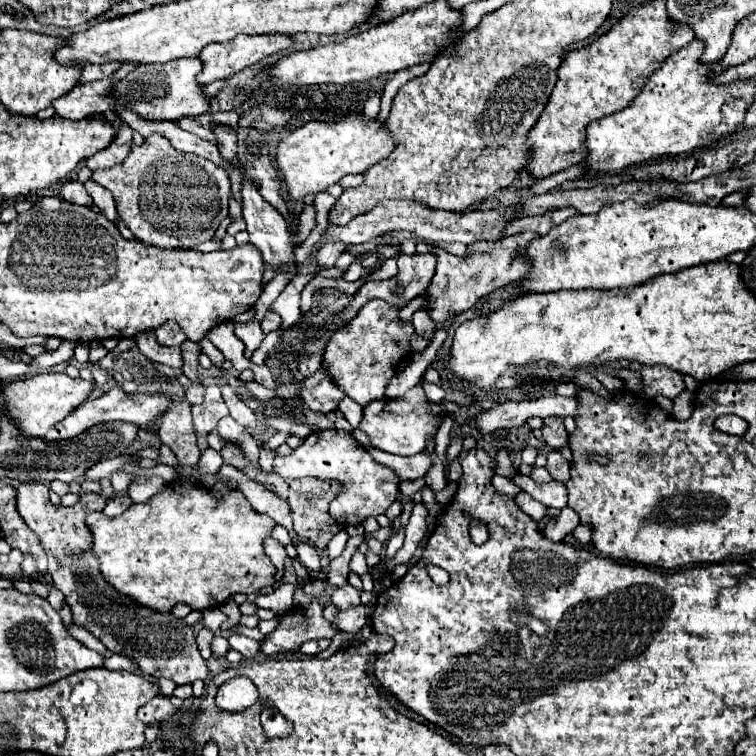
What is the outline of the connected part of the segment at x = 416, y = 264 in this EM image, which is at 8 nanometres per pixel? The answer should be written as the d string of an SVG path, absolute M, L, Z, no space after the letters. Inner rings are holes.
M400 254L398 256L398 276L390 282L390 302L404 306L412 298L426 292L436 270L436 254Z

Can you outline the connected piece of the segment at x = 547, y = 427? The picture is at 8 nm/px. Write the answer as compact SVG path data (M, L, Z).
M558 416L544 418L542 434L544 434L546 444L548 444L550 448L554 448L554 450L560 450L560 448L568 446L568 432L566 432L566 428L564 428L562 418L558 418Z

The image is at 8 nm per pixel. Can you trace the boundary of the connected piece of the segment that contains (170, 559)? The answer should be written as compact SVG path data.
M180 476L178 482L166 484L166 488L154 494L148 502L132 504L124 514L108 518L102 512L92 512L86 524L94 536L94 552L100 560L102 576L122 594L136 598L140 604L170 612L174 604L184 602L192 610L208 610L224 604L232 594L242 592L246 596L274 584L276 568L264 554L264 538L268 538L276 522L258 514L240 490L224 492L220 500L212 496L212 490L192 476Z

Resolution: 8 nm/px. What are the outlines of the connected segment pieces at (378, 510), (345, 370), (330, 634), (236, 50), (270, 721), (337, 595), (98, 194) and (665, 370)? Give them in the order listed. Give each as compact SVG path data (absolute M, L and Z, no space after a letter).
M314 430L296 450L288 456L276 456L274 472L284 478L310 476L318 480L334 480L340 486L340 494L330 504L330 516L340 524L360 524L368 516L380 516L398 498L398 482L392 470L376 466L372 456L344 430Z
M370 300L346 326L338 328L328 342L322 368L328 378L344 392L344 396L356 400L360 406L384 398L388 382L398 372L400 362L410 354L414 328L410 322L400 320L398 314L400 308L394 304L384 300Z
M312 600L312 604L304 610L286 612L280 618L276 630L262 640L260 652L270 658L278 654L298 652L298 648L308 640L334 638L340 630L322 616L322 610L324 608L320 602Z
M268 34L268 36L236 36L226 44L208 44L200 52L204 60L204 70L198 74L200 84L214 80L230 78L232 74L260 62L266 56L272 56L280 50L292 46L292 38L286 34Z
M266 704L262 710L262 726L268 738L284 738L292 732L292 722L272 708L272 704Z
M346 584L342 588L336 588L332 592L332 600L334 606L338 606L340 610L348 610L350 606L358 606L360 604L360 590L356 590L354 586Z
M88 180L88 182L84 184L84 188L90 192L94 204L96 204L102 212L106 212L106 218L114 222L114 218L116 218L116 204L114 204L112 192L106 190L106 188L102 188L102 186L96 184L94 180Z
M642 364L640 374L642 374L642 382L644 382L644 388L640 394L648 396L648 398L662 394L672 400L684 390L682 374L678 374L666 366L644 366Z

